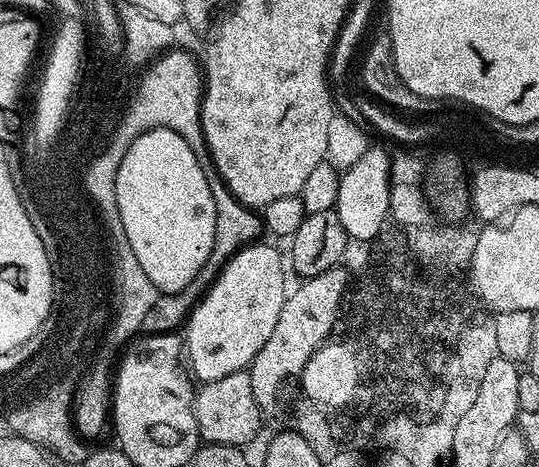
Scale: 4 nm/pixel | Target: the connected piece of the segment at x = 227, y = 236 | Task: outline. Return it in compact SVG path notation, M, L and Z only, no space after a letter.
M238 198L232 202L227 200L227 208L215 208L217 220L215 221L215 239L213 240L213 252L209 252L209 260L201 268L201 272L183 290L182 294L163 294L161 302L151 308L151 312L145 318L145 336L160 332L171 332L182 327L186 323L190 313L195 309L200 298L211 288L212 282L219 277L219 273L226 266L227 261L244 250L246 246L260 241L259 233L264 233L263 219L252 207L243 205Z

